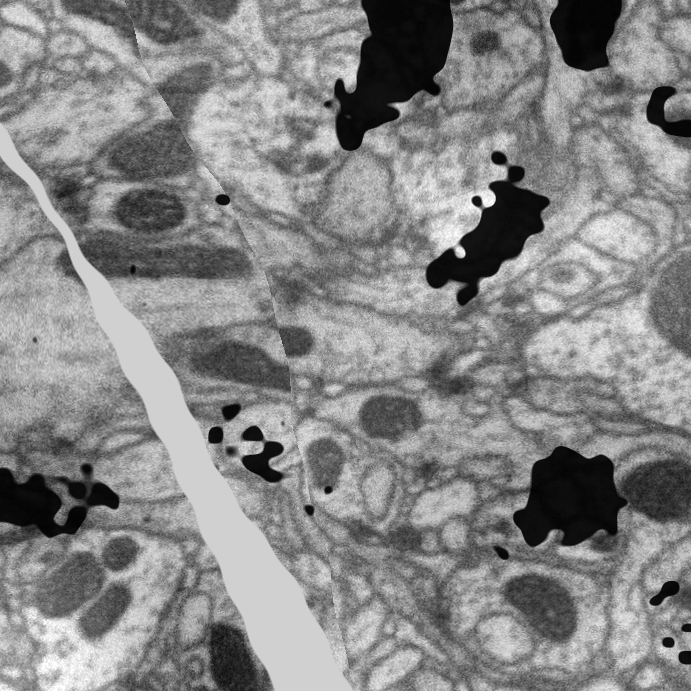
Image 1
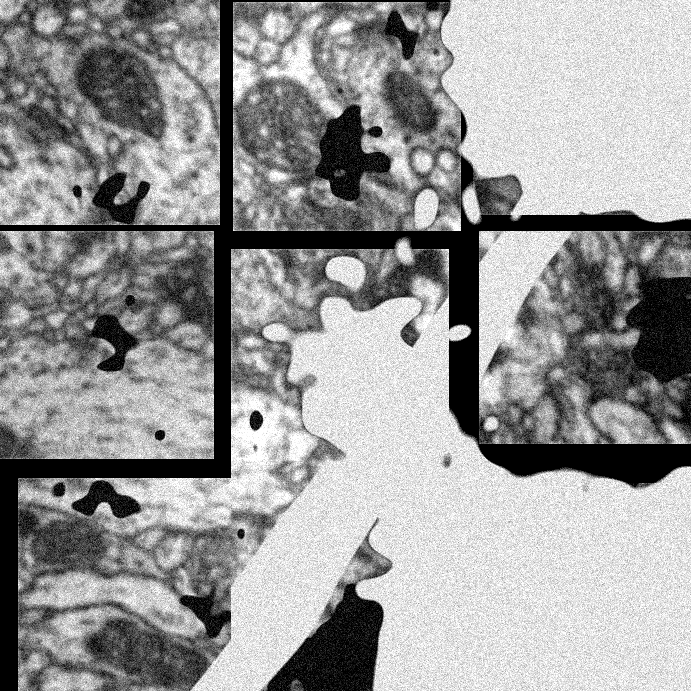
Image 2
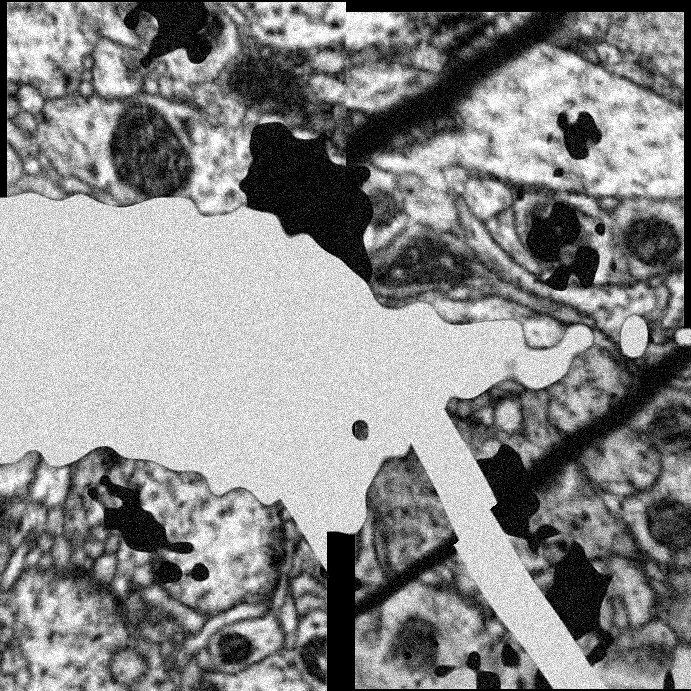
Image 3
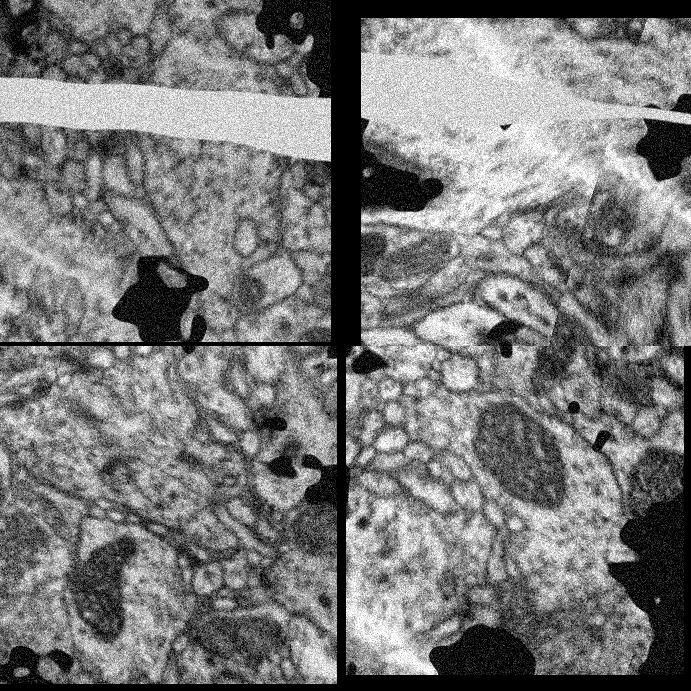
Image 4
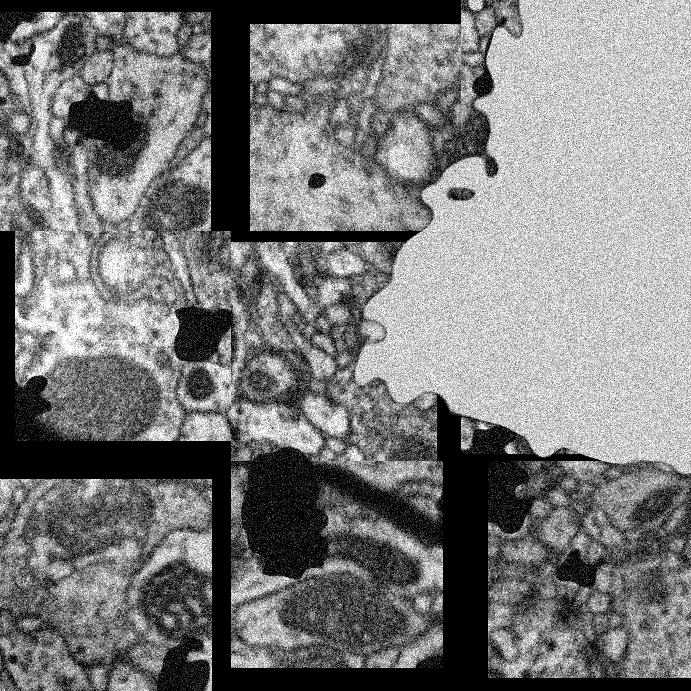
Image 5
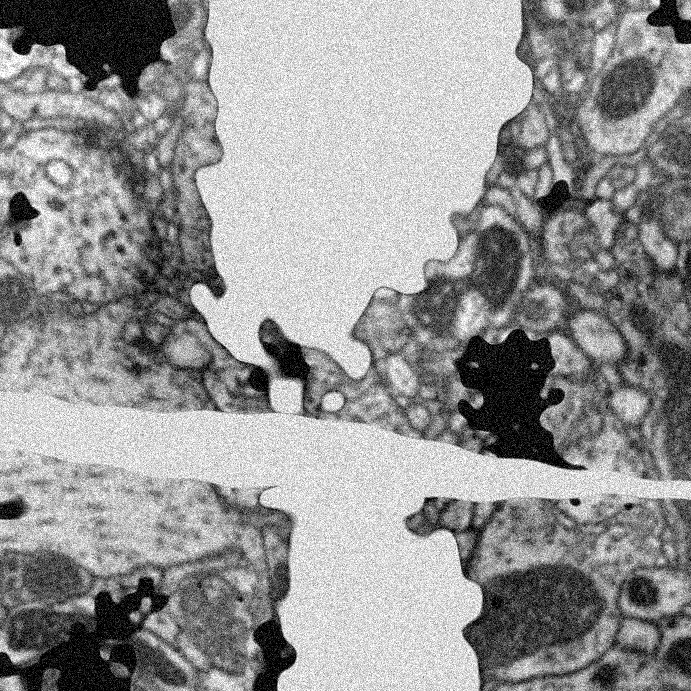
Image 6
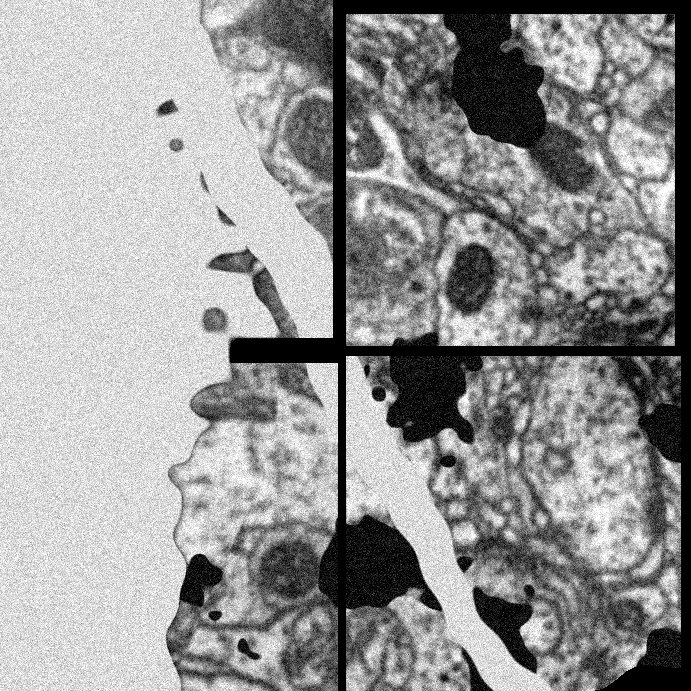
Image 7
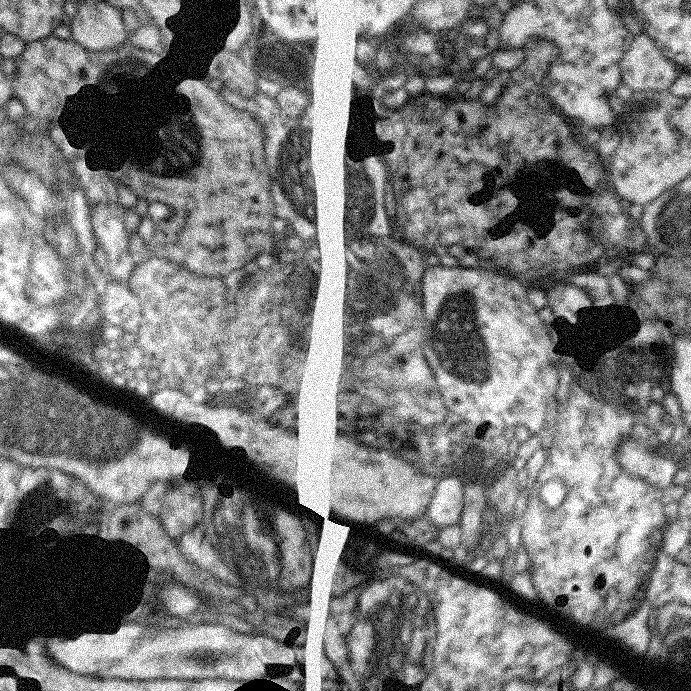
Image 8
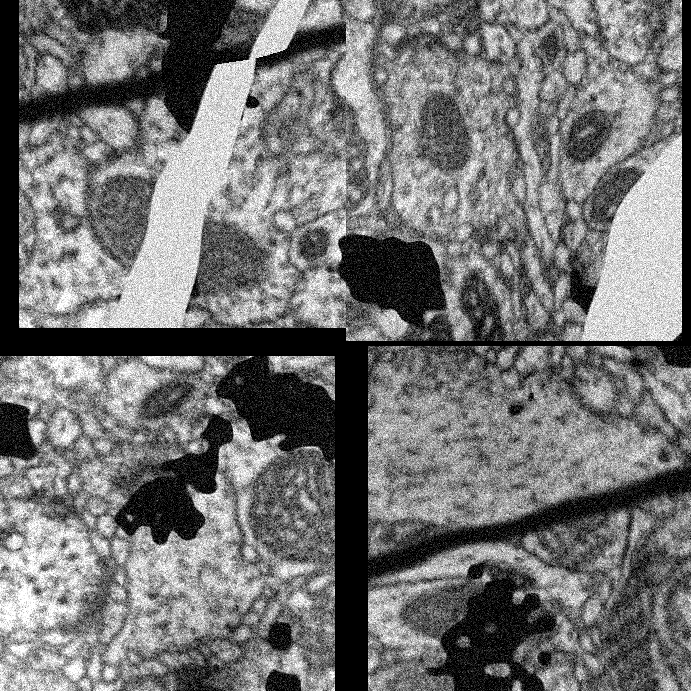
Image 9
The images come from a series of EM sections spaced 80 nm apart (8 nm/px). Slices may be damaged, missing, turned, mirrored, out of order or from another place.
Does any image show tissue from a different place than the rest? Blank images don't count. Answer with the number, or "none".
1

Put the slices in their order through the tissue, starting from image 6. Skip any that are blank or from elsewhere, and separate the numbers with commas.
6, 5, 9, 2, 4, 8, 3, 7

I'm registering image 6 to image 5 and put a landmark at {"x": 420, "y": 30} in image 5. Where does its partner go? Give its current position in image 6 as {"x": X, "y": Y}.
{"x": 200, "y": 213}

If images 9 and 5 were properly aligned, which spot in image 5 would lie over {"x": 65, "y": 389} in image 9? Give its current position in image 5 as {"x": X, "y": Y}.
{"x": 574, "y": 487}

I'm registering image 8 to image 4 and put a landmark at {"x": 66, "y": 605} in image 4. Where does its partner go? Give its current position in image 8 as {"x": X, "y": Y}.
{"x": 427, "y": 366}

